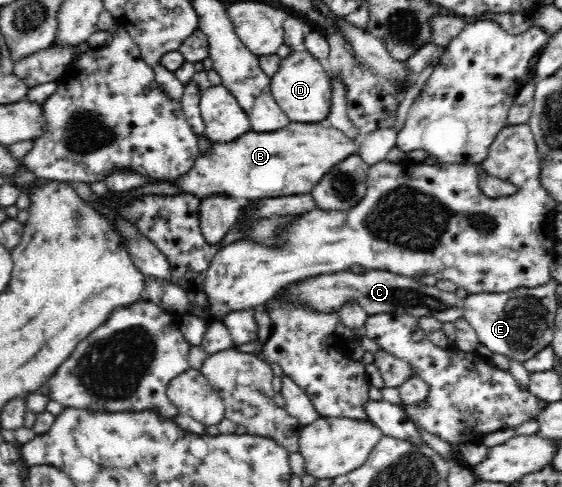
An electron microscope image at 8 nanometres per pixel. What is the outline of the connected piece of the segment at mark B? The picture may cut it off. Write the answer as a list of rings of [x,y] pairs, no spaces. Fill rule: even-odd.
[[[290,122],[276,132],[248,132],[232,142],[212,143],[209,155],[201,155],[196,159],[191,171],[181,176],[176,182],[184,193],[195,194],[198,198],[206,198],[212,194],[227,194],[240,201],[258,198],[292,196],[308,194],[323,179],[324,175],[349,156],[358,155],[360,139],[350,138],[340,130],[331,128],[327,122],[295,123]]]

